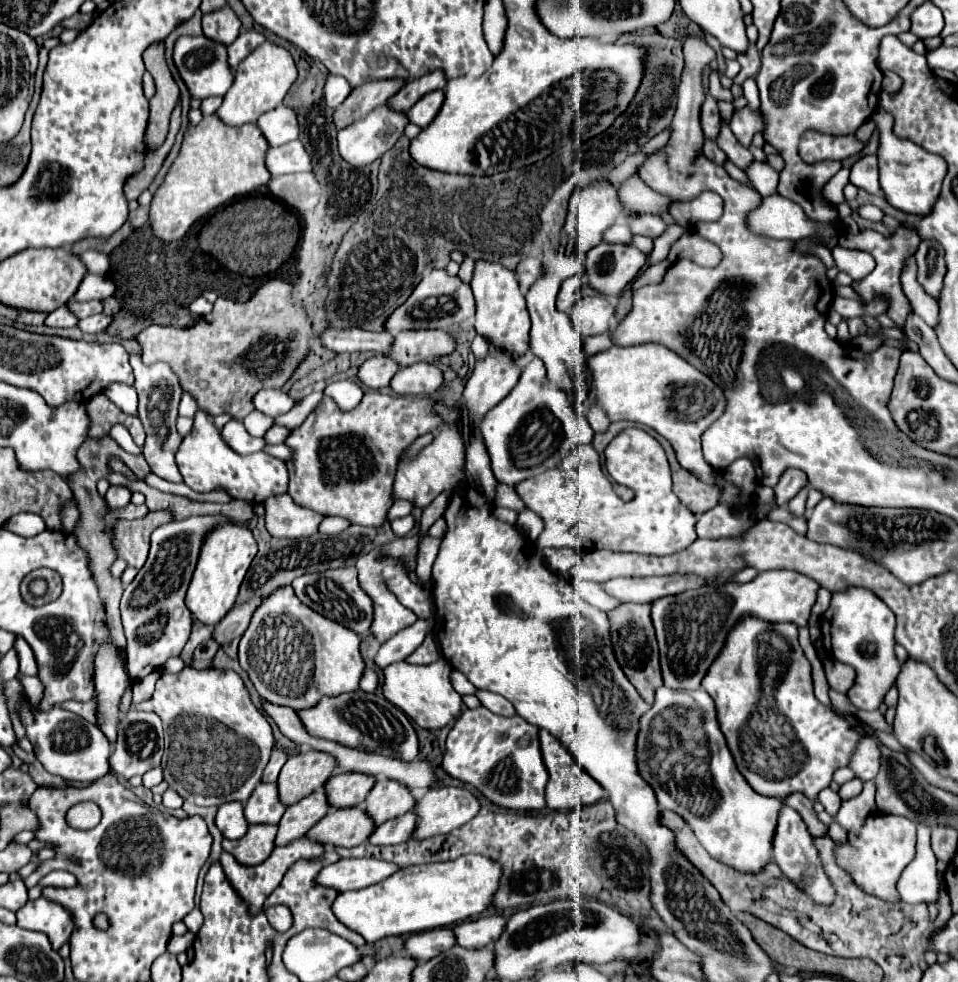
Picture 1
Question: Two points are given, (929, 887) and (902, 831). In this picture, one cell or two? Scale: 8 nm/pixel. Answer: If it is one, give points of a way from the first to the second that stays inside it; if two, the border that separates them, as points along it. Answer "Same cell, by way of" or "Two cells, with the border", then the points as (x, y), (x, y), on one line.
Two cells, with the border (902, 901), (897, 891), (897, 882), (905, 868), (917, 857), (916, 823)

